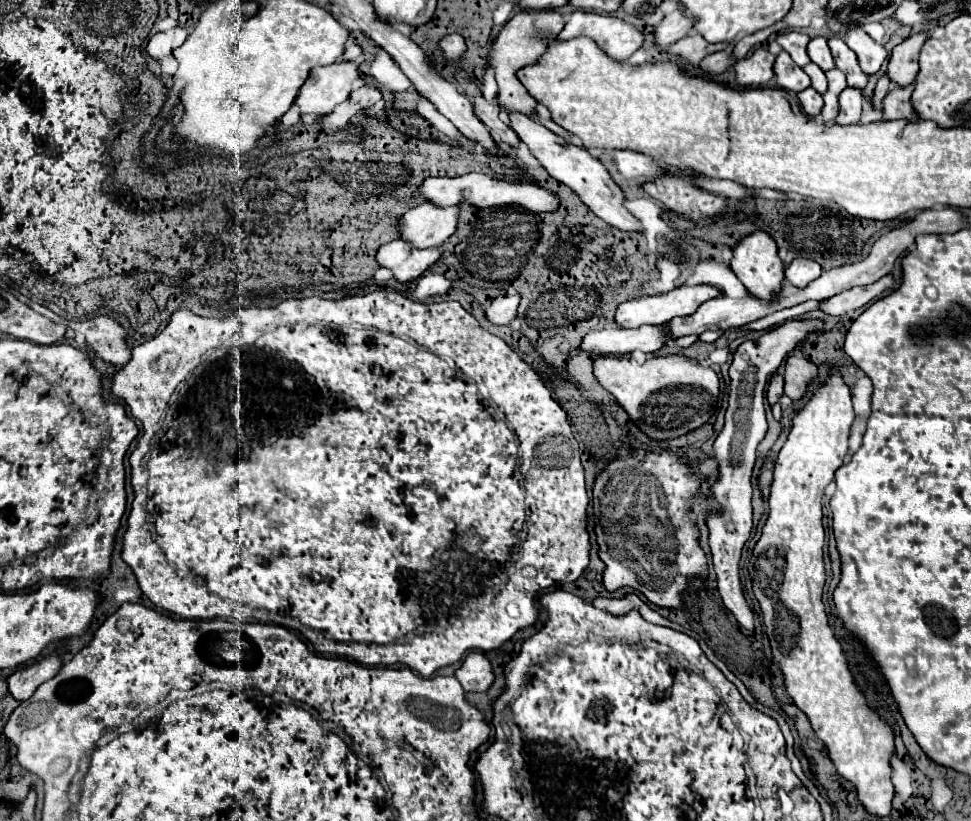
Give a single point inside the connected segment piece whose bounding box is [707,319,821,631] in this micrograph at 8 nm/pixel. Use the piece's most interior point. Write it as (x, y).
(754, 362)

